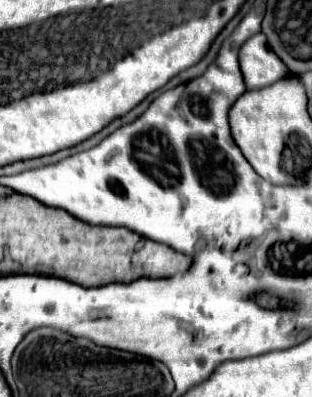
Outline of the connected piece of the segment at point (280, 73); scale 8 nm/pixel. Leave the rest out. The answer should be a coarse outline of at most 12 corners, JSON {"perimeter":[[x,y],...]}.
{"perimeter":[[263,33],[245,41],[239,65],[247,89],[291,75]]}

